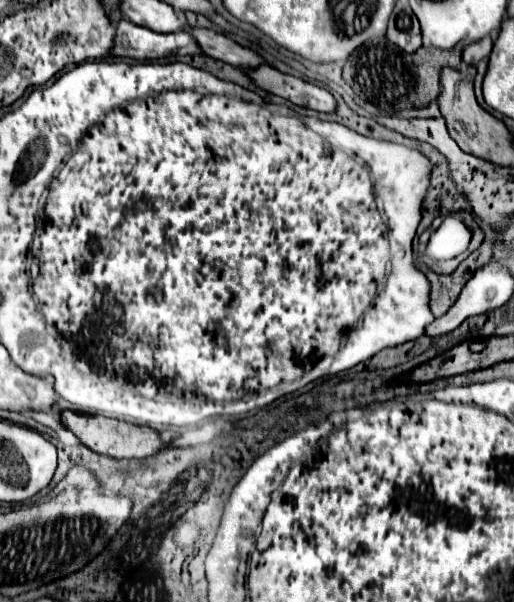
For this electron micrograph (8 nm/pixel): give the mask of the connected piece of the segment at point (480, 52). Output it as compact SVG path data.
M482 37L480 41L474 41L474 43L466 45L462 59L468 65L478 65L484 57L490 55L490 51L492 51L492 39L490 37Z

